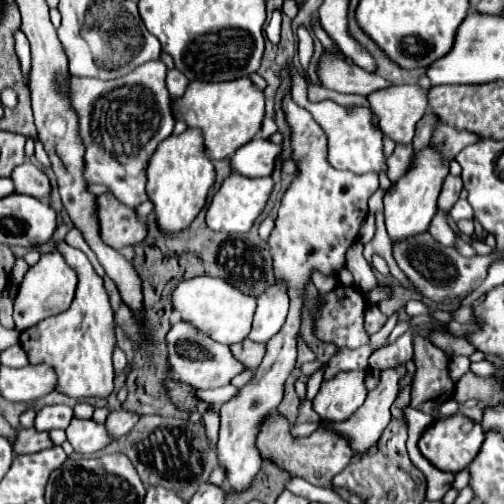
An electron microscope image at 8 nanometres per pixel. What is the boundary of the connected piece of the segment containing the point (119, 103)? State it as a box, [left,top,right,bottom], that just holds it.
[72,60,174,206]

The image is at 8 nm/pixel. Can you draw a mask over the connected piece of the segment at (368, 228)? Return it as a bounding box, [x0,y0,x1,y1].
[356,212,376,244]

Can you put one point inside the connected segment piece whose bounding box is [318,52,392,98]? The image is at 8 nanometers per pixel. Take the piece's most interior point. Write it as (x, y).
(335, 73)

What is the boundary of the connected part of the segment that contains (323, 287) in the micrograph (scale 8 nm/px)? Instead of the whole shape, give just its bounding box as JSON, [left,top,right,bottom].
[311,270,338,293]

